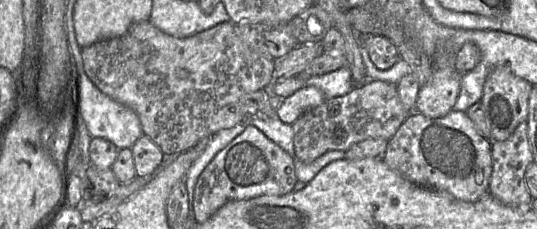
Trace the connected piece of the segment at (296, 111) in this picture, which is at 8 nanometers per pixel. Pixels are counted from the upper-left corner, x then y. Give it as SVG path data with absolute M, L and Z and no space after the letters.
M307 86L283 99L276 110L276 115L282 122L292 125L302 114L321 105L324 101L326 99L318 88Z

